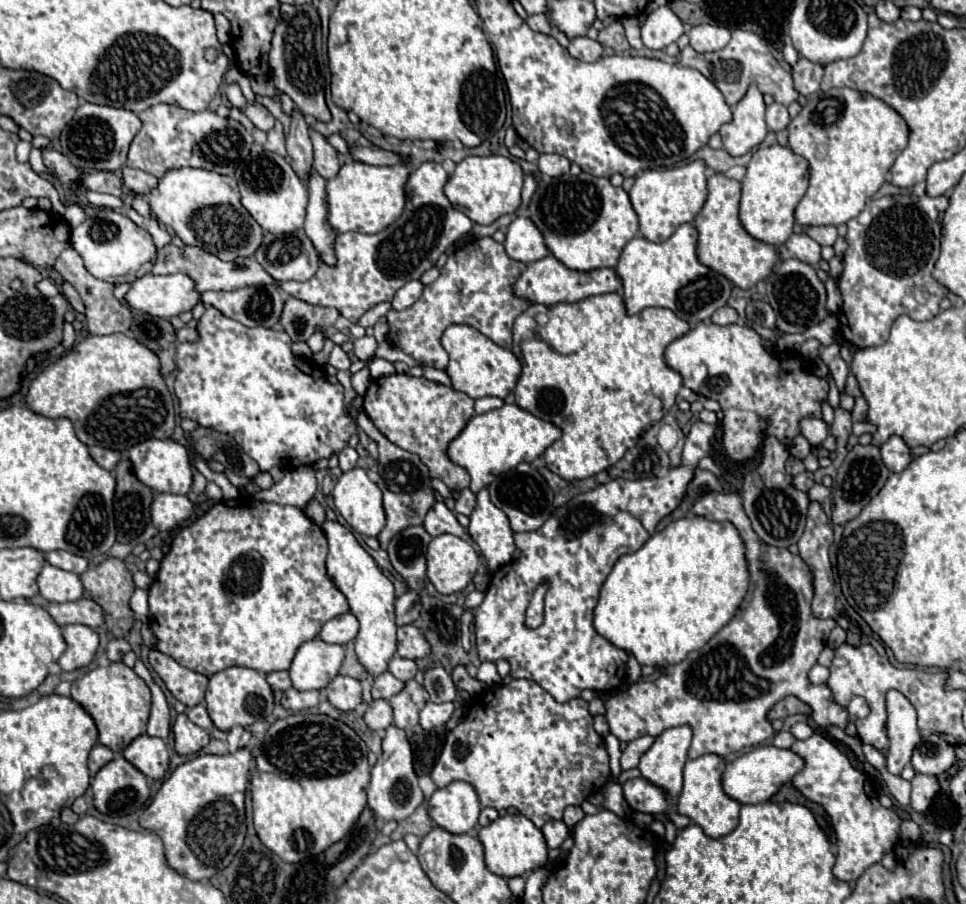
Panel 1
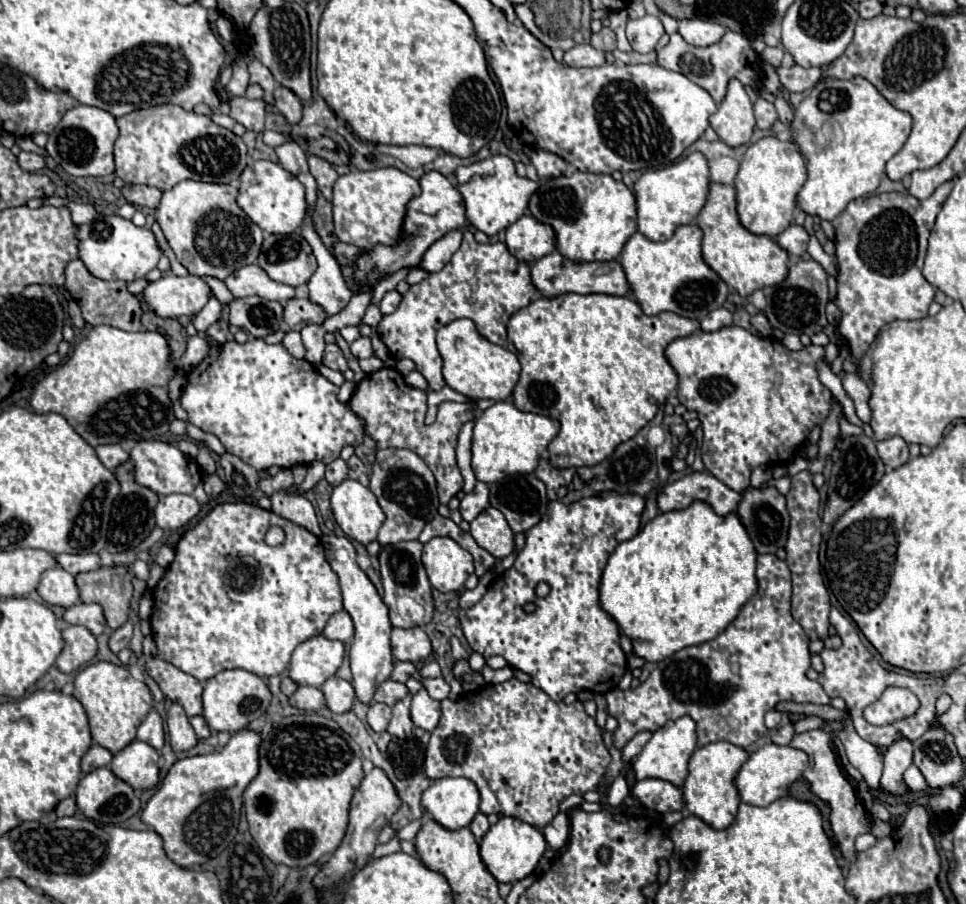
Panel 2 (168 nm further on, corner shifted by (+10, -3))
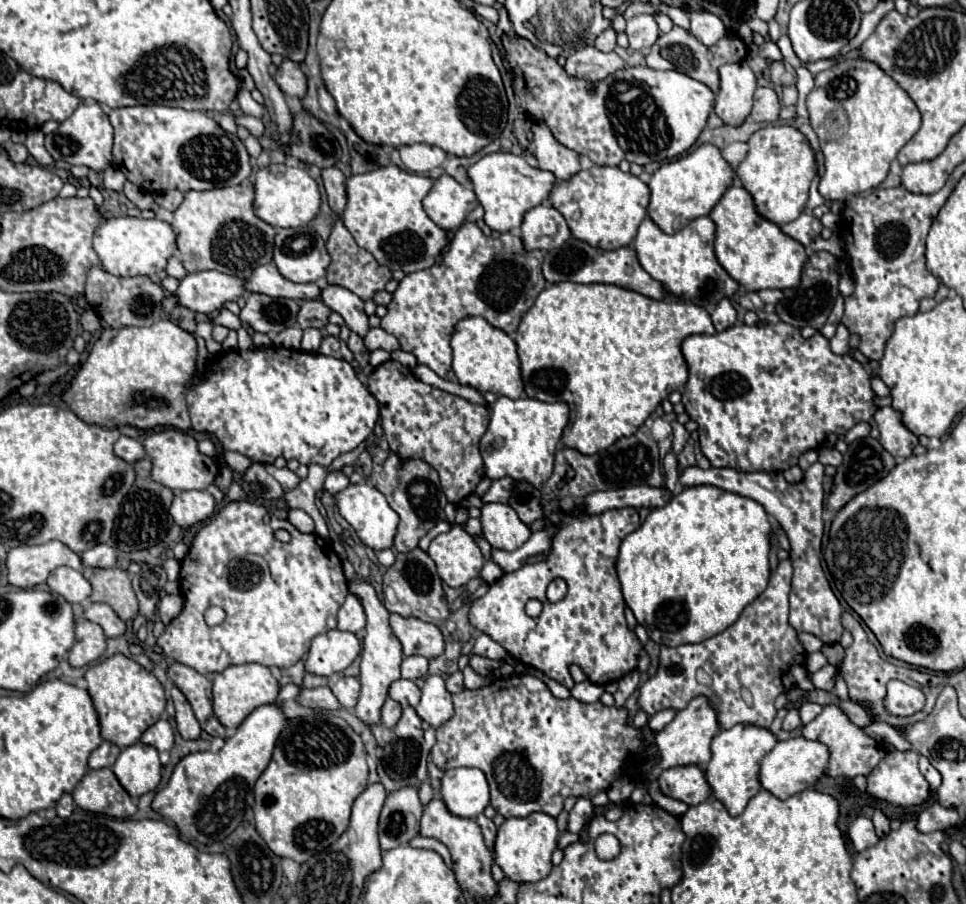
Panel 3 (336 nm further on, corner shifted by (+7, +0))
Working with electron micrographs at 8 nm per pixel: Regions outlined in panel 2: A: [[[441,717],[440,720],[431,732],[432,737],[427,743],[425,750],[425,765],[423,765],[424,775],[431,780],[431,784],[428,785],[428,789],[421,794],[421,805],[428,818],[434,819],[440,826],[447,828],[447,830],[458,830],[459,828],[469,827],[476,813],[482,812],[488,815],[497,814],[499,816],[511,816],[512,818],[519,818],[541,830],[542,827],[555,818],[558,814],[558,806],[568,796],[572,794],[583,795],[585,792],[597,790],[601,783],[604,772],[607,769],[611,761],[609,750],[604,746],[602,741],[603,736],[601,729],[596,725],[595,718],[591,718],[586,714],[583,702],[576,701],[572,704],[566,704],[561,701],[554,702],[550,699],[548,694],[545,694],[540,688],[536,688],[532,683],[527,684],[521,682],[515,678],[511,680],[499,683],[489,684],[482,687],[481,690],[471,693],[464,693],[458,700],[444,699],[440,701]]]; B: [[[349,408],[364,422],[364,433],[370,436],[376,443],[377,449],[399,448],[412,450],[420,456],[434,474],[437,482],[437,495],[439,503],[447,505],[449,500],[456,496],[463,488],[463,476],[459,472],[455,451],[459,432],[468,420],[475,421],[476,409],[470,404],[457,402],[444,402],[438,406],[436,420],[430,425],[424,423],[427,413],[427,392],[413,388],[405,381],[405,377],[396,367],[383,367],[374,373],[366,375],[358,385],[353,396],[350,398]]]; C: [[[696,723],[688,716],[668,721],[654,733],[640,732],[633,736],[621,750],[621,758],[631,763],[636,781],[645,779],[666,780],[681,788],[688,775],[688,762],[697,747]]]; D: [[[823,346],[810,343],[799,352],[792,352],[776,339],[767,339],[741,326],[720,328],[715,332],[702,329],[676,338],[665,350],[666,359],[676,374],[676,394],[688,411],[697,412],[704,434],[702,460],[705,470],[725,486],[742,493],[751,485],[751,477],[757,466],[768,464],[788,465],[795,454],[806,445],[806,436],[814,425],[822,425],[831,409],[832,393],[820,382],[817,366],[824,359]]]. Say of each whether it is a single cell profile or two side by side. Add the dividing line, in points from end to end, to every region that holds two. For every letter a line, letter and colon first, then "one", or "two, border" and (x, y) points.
A: two, border (431, 782), (440, 777), (447, 776), (467, 777), (474, 784), (479, 794), (479, 810)
B: one
C: two, border (652, 733), (641, 748), (632, 763)
D: one

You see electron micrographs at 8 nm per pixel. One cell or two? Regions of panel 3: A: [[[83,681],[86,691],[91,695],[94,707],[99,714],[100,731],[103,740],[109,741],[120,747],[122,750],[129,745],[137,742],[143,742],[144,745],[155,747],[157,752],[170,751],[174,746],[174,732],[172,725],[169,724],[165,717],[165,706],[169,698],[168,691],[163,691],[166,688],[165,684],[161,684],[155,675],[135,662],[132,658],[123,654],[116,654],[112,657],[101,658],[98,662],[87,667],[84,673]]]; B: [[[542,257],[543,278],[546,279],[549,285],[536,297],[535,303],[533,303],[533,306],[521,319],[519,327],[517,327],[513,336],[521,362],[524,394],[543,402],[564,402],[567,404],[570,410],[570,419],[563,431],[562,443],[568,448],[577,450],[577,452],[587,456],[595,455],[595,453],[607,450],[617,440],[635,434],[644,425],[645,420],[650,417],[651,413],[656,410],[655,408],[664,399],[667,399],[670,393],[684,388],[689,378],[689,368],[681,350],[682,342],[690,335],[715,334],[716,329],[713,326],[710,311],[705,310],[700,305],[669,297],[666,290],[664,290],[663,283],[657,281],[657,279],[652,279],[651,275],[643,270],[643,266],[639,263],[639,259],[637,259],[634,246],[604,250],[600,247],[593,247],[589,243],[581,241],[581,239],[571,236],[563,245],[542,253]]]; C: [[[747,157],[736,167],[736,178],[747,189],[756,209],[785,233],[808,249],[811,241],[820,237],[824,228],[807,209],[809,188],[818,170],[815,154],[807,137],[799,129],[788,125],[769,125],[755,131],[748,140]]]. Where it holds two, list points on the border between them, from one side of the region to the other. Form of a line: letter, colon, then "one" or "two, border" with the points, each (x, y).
A: two, border (163, 716), (142, 733), (139, 737), (140, 741)
B: two, border (549, 285), (563, 280), (582, 283), (605, 282), (630, 288), (652, 298), (668, 297)
C: two, border (806, 209), (794, 219), (780, 226)

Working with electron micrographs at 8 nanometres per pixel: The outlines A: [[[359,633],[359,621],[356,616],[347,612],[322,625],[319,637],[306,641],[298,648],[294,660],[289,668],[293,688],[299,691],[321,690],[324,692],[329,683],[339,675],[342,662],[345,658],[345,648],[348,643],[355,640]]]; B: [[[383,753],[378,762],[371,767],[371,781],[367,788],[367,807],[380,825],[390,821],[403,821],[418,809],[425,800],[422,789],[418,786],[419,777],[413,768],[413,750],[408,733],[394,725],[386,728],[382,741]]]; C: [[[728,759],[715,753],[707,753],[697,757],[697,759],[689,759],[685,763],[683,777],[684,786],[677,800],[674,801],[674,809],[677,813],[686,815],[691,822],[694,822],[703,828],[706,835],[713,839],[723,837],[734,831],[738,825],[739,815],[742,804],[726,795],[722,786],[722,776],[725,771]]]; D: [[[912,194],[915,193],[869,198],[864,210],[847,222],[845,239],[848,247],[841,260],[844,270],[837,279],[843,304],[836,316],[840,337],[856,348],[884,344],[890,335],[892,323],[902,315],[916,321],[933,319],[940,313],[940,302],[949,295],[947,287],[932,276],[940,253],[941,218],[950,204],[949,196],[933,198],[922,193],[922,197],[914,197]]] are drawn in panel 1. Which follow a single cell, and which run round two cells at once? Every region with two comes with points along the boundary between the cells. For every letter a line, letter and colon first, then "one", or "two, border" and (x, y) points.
A: two, border (319, 635), (327, 642), (343, 646)
B: one
C: one
D: one

